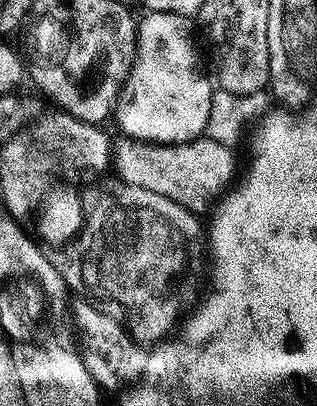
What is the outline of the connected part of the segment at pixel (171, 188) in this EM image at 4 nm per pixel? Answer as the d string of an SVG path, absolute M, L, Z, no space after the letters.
M117 137L111 143L111 167L125 182L122 184L130 188L142 187L151 193L159 193L159 197L171 197L171 201L189 211L202 213L214 206L213 198L232 181L237 171L237 159L233 152L232 146L206 137L198 137L191 143L175 144L146 143L143 139Z

